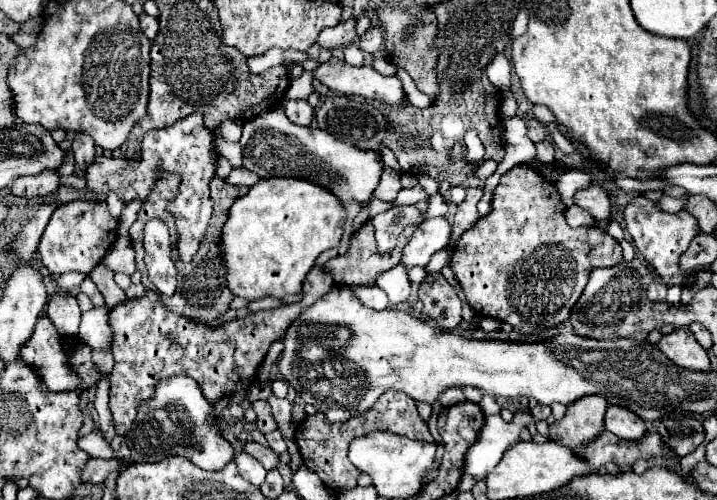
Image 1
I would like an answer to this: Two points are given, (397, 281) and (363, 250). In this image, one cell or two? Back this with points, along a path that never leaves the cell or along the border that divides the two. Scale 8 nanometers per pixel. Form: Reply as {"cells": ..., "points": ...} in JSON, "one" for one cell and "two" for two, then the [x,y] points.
{"cells":"two","points":[[375,285],[376,277],[381,272],[390,270],[393,266],[396,266],[401,261]]}

